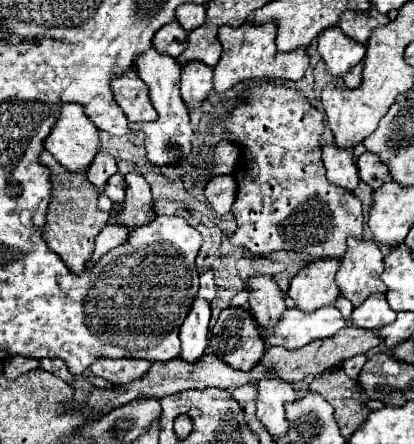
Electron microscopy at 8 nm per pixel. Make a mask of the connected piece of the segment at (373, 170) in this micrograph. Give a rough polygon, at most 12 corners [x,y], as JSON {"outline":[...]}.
{"outline":[[366,151],[358,159],[360,179],[372,189],[384,185],[388,167]]}

